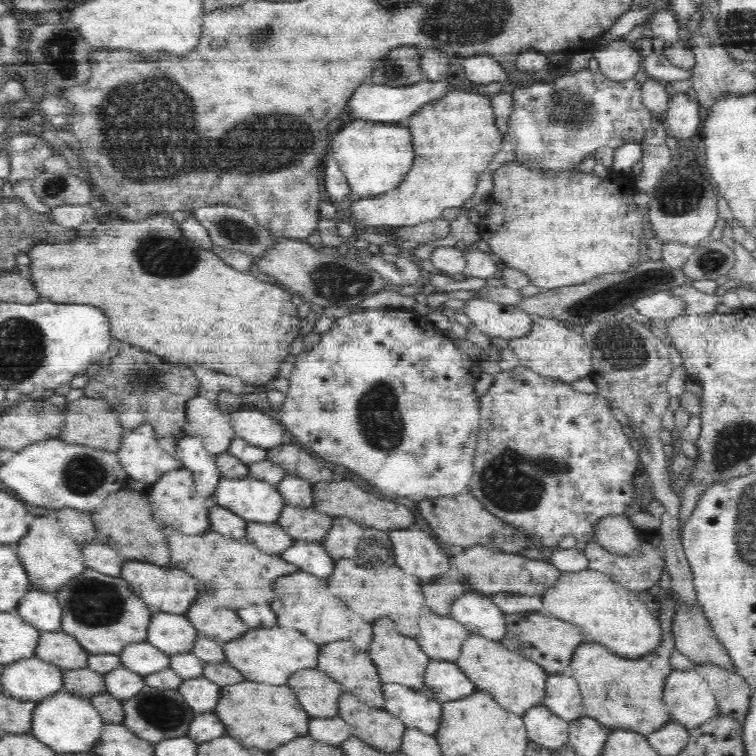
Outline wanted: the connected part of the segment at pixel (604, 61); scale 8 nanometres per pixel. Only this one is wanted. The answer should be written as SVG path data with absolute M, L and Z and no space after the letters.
M617 38L608 40L606 48L593 52L593 57L598 62L599 72L612 82L632 80L643 64L640 51L629 42Z

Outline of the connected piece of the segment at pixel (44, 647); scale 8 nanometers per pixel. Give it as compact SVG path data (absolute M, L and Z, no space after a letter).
M41 631L35 656L63 670L86 667L91 655L72 635L64 631Z

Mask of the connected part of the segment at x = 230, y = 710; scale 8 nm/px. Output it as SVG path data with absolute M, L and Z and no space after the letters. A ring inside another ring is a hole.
M240 682L234 686L224 686L220 702L216 704L216 716L222 720L222 724L226 724L226 734L242 740L242 746L258 750L274 750L288 740L306 736L310 720L310 716L302 710L292 688L266 686L258 682ZM242 724L260 724L260 726L242 726Z

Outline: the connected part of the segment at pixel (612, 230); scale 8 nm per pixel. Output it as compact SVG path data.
M514 161L493 170L493 191L487 199L489 210L482 218L482 224L492 230L480 230L480 236L497 254L501 266L521 270L540 290L581 285L606 272L626 272L638 263L647 211L634 204L633 195L628 178L600 178L593 172L575 170L552 173Z

